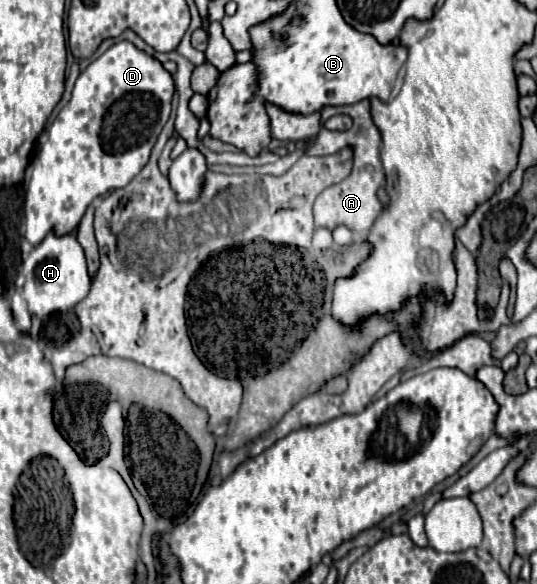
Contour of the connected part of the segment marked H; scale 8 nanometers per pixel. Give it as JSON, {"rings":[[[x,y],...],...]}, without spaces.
{"rings":[[[49,232],[41,244],[35,246],[31,256],[23,264],[23,298],[27,302],[27,308],[31,314],[39,318],[47,318],[53,312],[67,312],[77,302],[81,302],[91,286],[91,278],[87,272],[87,260],[85,252],[81,250],[81,244],[77,242],[77,236],[63,234],[57,236]]]}

